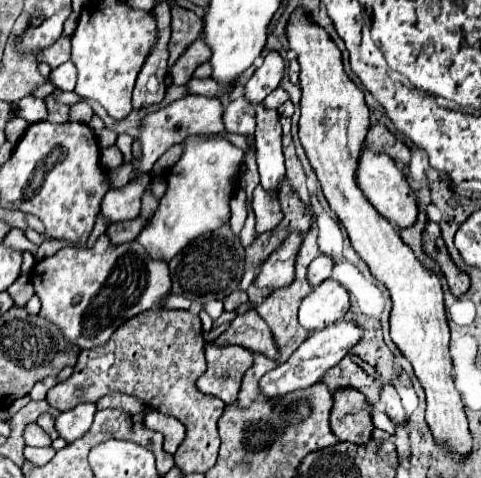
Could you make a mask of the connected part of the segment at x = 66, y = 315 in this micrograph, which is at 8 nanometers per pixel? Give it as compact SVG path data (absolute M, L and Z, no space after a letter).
M101 234L93 248L63 248L35 264L31 282L41 298L41 316L55 322L63 336L79 346L95 348L129 318L151 310L171 292L171 278L165 260L153 260L139 242L111 246L109 236Z

